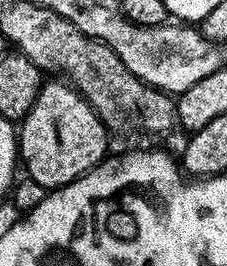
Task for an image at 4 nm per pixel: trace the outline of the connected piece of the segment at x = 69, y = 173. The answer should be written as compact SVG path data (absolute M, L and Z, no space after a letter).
M47 82L18 129L19 160L22 167L23 164L27 167L32 182L40 184L43 190L63 188L96 168L108 155L107 135L107 125L100 120L91 103L80 92L66 82Z

